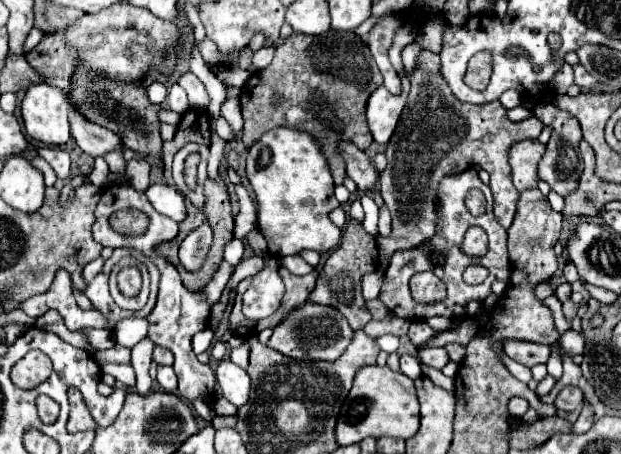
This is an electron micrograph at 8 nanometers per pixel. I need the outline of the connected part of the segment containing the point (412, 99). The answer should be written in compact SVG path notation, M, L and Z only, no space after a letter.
M420 51L412 73L402 69L400 77L410 79L410 93L398 127L386 145L388 165L380 173L380 193L392 213L392 231L388 237L376 239L380 259L390 259L398 249L412 249L434 235L436 205L434 195L438 181L446 175L462 173L472 165L482 165L494 183L494 215L508 229L514 219L518 191L512 185L508 151L524 139L538 139L544 125L538 117L514 123L508 119L500 101L470 105L454 99L450 87L440 77L440 59L436 53Z

